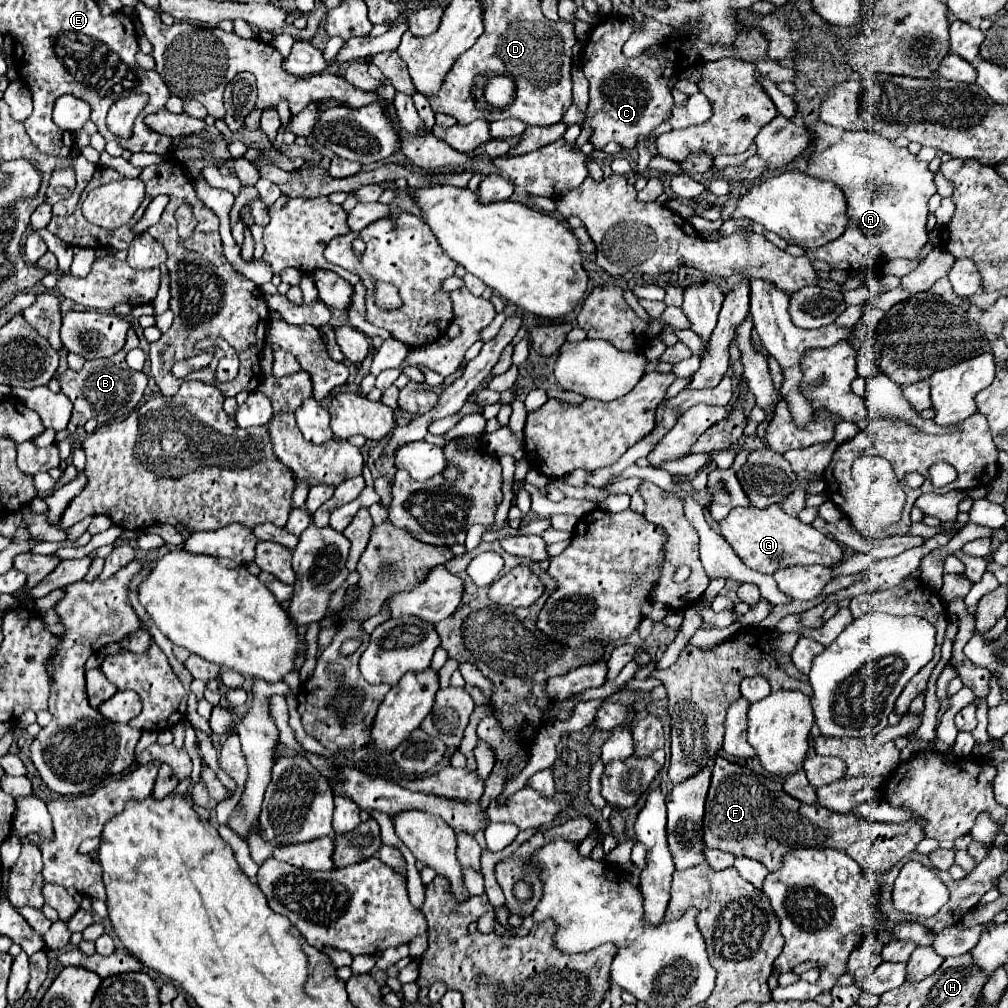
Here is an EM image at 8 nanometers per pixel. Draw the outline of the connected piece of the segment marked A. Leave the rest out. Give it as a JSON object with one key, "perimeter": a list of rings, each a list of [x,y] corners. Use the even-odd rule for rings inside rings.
{"perimeter":[[[844,131],[842,139],[834,145],[830,145],[822,153],[812,153],[810,159],[806,161],[804,173],[810,177],[816,177],[820,181],[830,181],[844,189],[842,193],[846,195],[846,205],[848,205],[848,227],[846,231],[832,243],[820,249],[808,249],[806,255],[810,261],[826,261],[834,269],[844,269],[848,267],[852,271],[858,269],[872,270],[882,263],[888,263],[892,259],[914,259],[922,245],[928,241],[928,231],[926,231],[926,213],[928,213],[928,199],[936,193],[934,185],[934,173],[928,169],[928,163],[918,161],[908,149],[896,147],[892,141],[880,137],[876,131]],[[868,181],[874,183],[884,183],[886,191],[884,195],[872,195],[868,189]]]}

